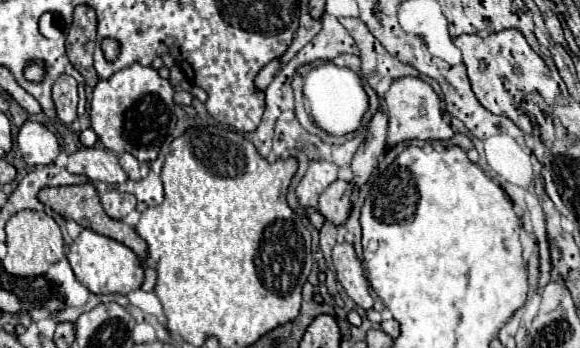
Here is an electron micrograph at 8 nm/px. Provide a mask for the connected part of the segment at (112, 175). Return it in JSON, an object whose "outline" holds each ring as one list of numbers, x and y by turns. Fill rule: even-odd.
{"outline":[[78,149,68,155,66,169,76,175,86,175,92,181,104,183,124,183,128,177,118,165,118,155,108,149]]}

